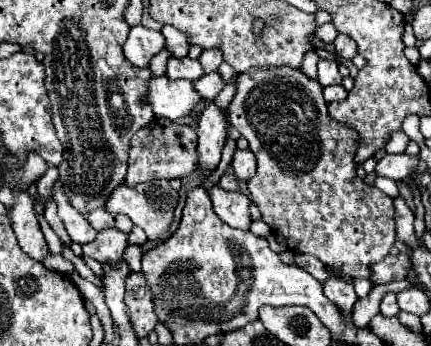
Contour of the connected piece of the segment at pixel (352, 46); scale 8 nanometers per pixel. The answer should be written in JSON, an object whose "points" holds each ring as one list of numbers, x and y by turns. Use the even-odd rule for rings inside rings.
{"points":[[338,34,336,41,334,41,334,47,336,47,336,51,338,51,342,57,346,57,346,59,352,59,352,57,356,55,356,43,347,35]]}

